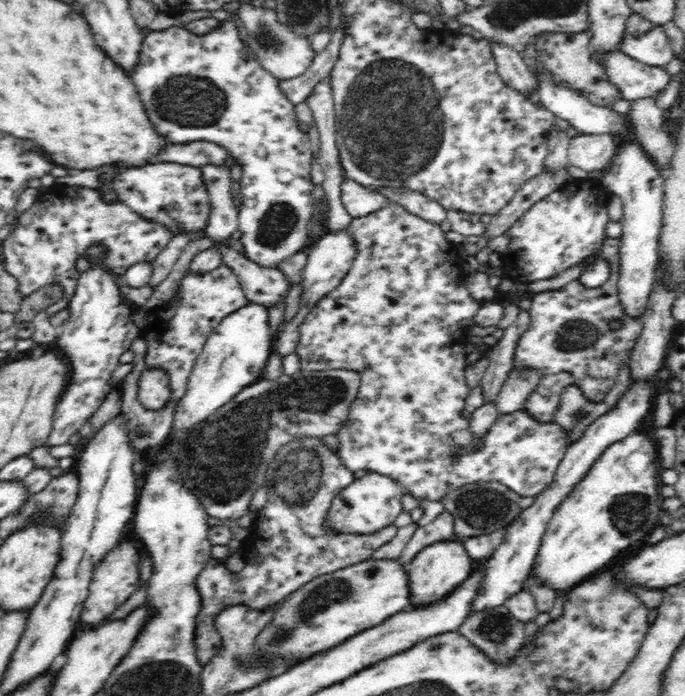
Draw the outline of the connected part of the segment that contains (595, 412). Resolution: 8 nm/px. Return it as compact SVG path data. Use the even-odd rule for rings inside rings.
M566 386L560 394L560 406L553 422L561 426L570 439L570 445L582 438L586 428L600 416L610 412L604 403L590 402L576 386Z

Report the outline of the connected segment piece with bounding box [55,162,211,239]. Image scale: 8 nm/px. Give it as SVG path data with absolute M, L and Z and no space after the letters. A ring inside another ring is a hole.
M150 162L138 168L126 168L124 172L110 184L102 183L102 170L68 170L67 176L55 178L56 184L68 186L84 186L91 189L112 187L118 193L119 202L129 206L135 213L156 221L176 233L192 233L194 239L203 237L208 222L211 206L209 194L204 186L202 172L198 167L180 164L178 162Z

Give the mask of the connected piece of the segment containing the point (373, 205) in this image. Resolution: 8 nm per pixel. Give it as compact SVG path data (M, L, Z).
M345 179L341 186L341 201L352 218L373 213L390 206L390 199L378 191L372 191L351 179Z

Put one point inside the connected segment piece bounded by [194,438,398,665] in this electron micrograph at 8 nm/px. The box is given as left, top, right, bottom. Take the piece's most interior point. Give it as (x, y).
(292, 546)

